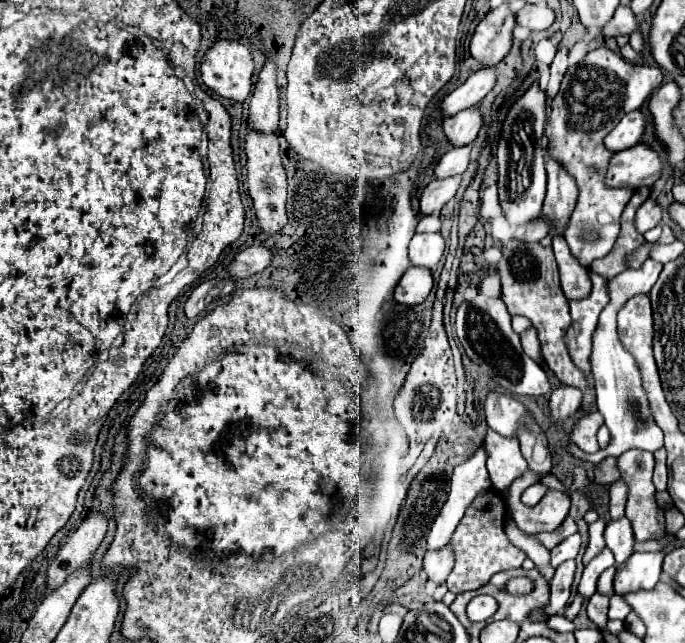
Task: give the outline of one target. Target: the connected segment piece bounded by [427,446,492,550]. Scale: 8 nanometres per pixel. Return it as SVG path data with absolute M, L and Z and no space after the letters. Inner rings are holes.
M483 446L463 464L459 464L451 476L451 492L447 502L443 504L439 516L435 518L431 530L429 530L429 538L427 538L427 550L439 550L443 548L459 520L465 514L467 504L483 490L491 488L491 481L486 468L487 452L483 452Z

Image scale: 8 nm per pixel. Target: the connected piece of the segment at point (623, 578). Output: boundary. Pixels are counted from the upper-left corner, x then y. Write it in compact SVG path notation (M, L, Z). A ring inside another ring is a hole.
M635 552L629 560L617 566L615 594L649 590L659 582L665 552Z

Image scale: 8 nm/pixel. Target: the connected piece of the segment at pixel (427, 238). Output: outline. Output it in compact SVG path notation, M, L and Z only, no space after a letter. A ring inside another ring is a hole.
M441 232L415 234L409 244L411 262L415 266L427 266L431 270L437 268L443 252L445 252L445 238L441 236Z

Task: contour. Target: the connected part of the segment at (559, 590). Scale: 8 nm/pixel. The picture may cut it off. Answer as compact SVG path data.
M567 560L555 570L553 584L551 584L551 604L547 608L539 610L539 614L543 614L543 618L565 612L571 584L573 584L573 576L575 576L575 560Z

